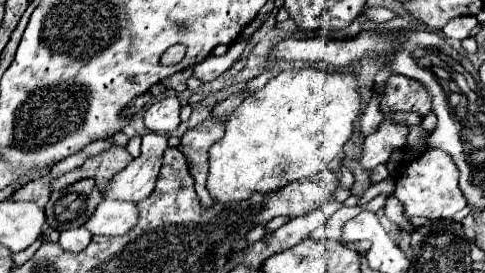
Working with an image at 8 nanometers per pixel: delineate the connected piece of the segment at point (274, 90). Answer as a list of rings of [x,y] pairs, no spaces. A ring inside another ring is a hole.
[[[293,69],[273,77],[263,89],[249,95],[229,117],[225,135],[209,149],[207,189],[217,203],[249,199],[253,193],[273,193],[293,181],[309,179],[335,159],[353,133],[353,121],[361,107],[357,75],[327,73],[321,69]]]

